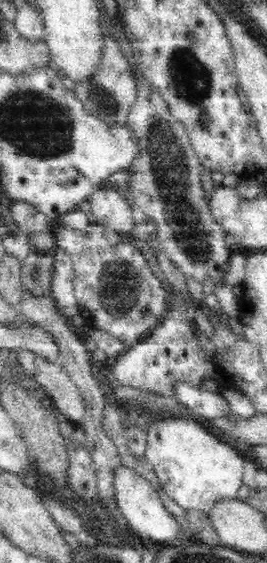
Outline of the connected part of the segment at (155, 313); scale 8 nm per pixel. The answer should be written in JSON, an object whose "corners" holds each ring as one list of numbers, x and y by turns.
{"corners":[[92,224,86,231,72,227,55,227,52,231,57,247,71,257,75,270,77,312,93,330,104,330,127,345,135,343,159,321,166,311,166,291,133,243,124,243,115,230,106,224]]}

